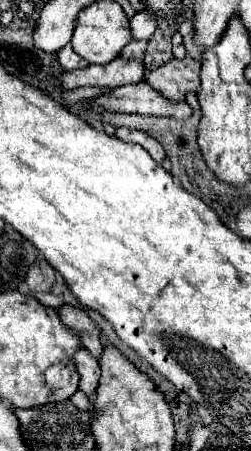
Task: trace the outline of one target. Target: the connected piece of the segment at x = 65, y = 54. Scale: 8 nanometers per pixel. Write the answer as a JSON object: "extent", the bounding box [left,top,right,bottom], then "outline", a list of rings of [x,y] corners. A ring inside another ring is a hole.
{"extent":[57,47,89,71],"outline":[[[63,47],[59,53],[57,53],[57,59],[59,59],[59,63],[61,63],[61,67],[65,69],[65,71],[73,71],[73,69],[85,69],[89,63],[81,57],[79,59],[79,55],[71,49],[71,47]]]}

